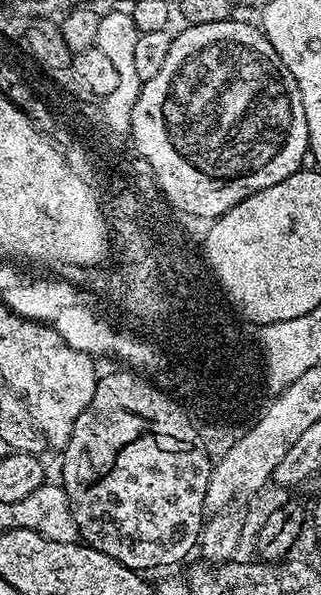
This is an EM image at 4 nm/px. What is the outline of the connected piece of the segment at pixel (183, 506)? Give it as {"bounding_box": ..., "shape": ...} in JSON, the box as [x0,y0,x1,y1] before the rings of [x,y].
{"bounding_box":[63,369,209,573],"shape":[[[133,369],[121,370],[123,371],[113,371],[110,375],[102,374],[98,378],[95,393],[91,397],[87,409],[83,409],[83,413],[79,413],[79,417],[73,422],[73,432],[69,438],[69,444],[63,449],[65,454],[63,483],[67,493],[67,501],[71,505],[71,517],[75,517],[78,536],[88,546],[107,553],[107,557],[127,565],[131,570],[138,573],[150,573],[149,571],[155,570],[156,567],[173,569],[176,563],[183,562],[192,551],[194,554],[198,540],[201,538],[202,526],[207,519],[205,505],[202,502],[202,492],[205,492],[209,464],[206,463],[205,451],[202,450],[201,442],[198,442],[197,435],[194,435],[189,422],[186,422],[185,415],[182,415],[173,403],[169,403],[165,396],[157,394],[157,391],[152,389],[154,380]]]}

